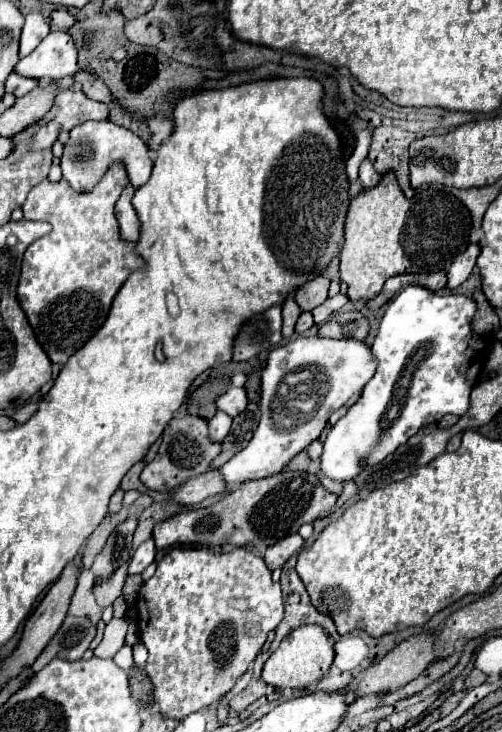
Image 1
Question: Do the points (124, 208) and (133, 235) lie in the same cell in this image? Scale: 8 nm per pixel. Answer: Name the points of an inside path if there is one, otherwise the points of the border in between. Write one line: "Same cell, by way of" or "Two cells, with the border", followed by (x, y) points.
Same cell, by way of (130, 222)

